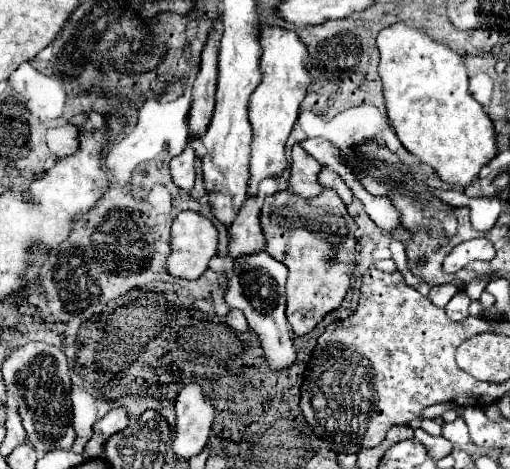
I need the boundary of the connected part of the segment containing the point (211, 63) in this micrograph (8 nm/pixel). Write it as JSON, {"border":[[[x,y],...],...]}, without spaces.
{"border":[[[210,33],[208,45],[202,53],[200,73],[194,81],[192,101],[190,101],[190,139],[200,139],[210,123],[214,111],[214,93],[218,77],[218,47],[214,43],[214,33]]]}

